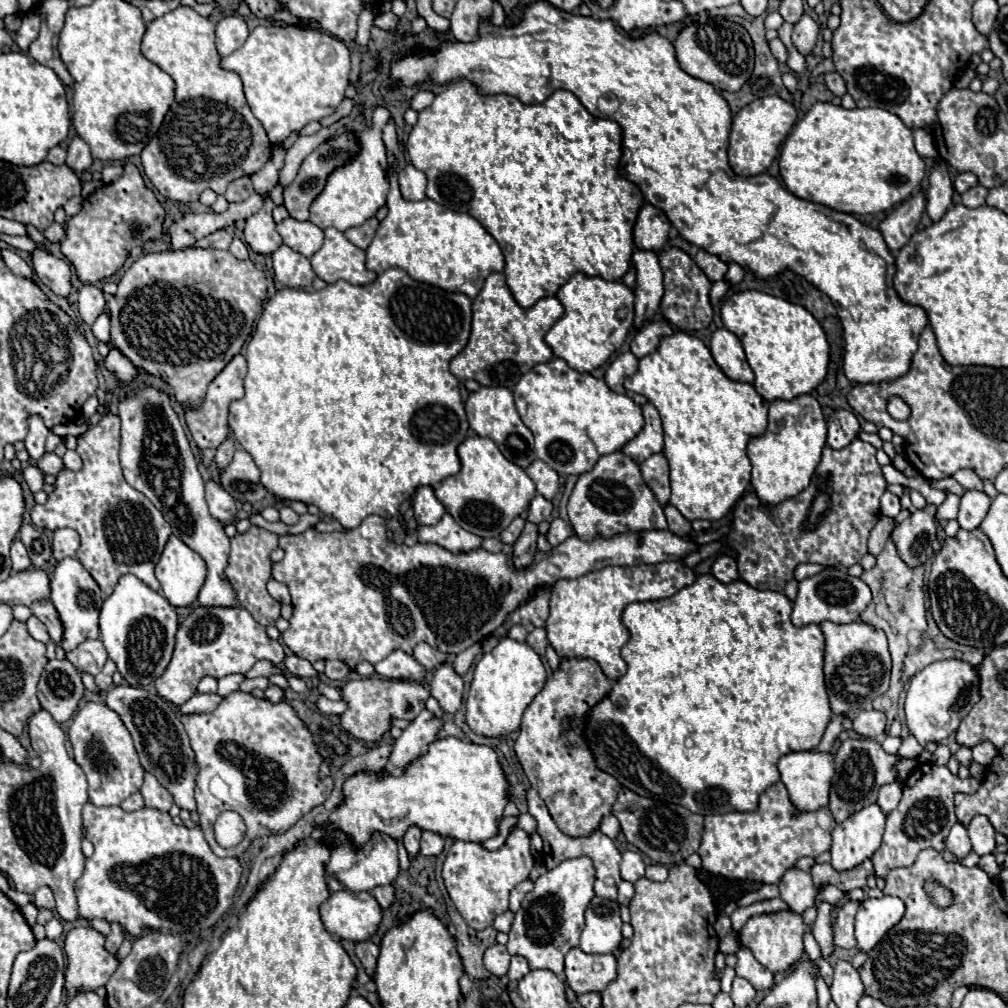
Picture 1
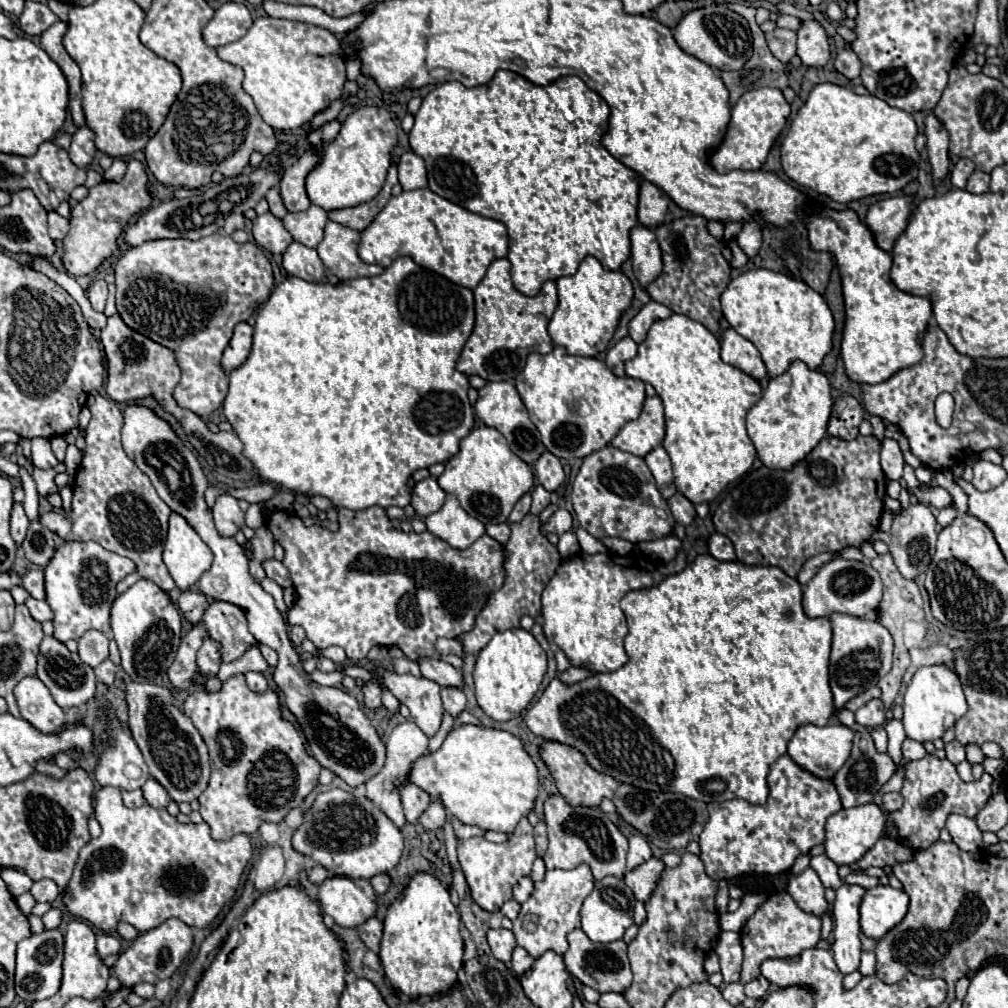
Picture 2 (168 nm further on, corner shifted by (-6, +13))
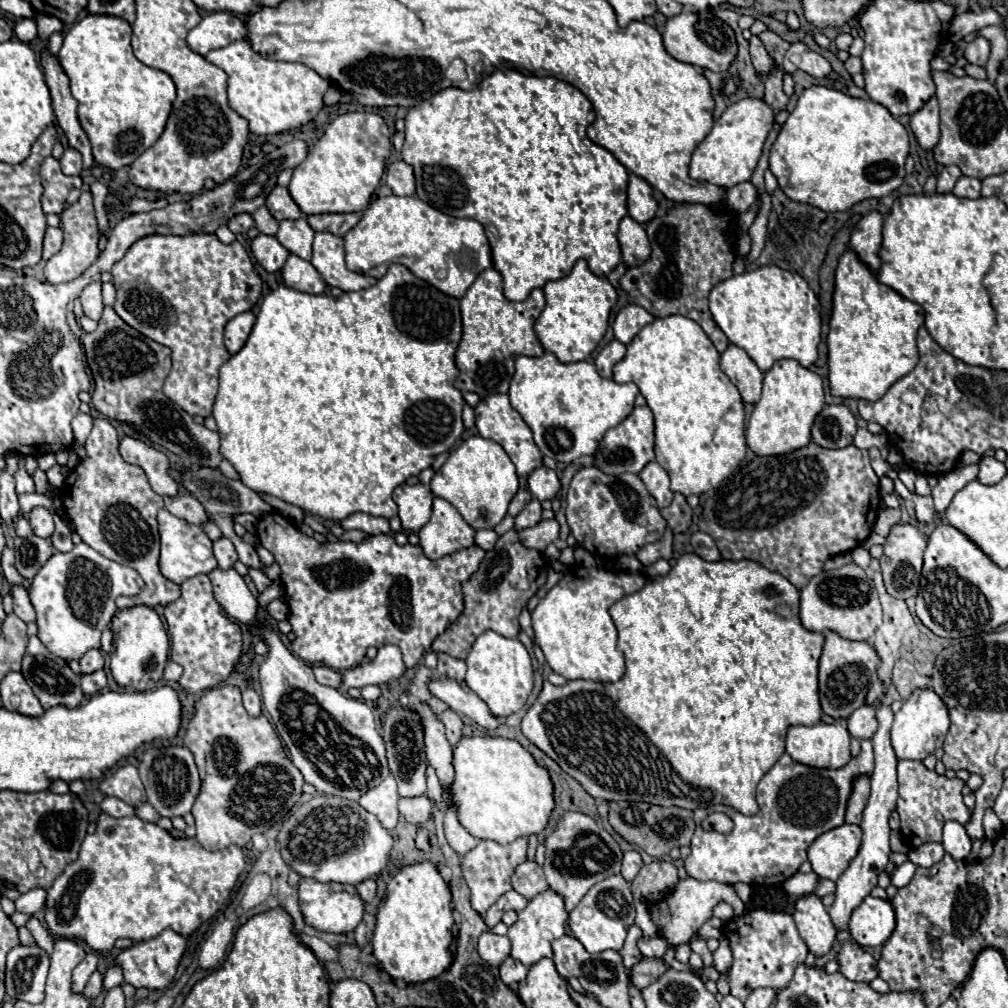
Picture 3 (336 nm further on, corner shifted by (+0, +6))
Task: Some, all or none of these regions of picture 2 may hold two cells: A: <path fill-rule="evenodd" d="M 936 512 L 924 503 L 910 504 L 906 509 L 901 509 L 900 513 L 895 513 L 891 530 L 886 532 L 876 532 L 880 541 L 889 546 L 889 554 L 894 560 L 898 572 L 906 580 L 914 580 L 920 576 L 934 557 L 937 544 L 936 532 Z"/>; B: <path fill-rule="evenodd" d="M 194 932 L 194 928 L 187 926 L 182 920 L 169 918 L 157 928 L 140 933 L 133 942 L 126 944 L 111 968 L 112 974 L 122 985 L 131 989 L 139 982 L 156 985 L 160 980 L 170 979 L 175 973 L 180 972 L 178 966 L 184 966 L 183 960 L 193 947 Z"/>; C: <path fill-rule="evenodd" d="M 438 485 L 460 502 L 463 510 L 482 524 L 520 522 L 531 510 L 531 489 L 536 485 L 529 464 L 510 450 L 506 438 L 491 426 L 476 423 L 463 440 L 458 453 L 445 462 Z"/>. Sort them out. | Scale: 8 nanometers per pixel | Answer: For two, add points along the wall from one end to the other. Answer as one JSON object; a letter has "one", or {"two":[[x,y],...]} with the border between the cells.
{"A":"one","B":"one","C":{"two":[[530,493],[524,493],[515,502],[509,512],[508,521]]}}

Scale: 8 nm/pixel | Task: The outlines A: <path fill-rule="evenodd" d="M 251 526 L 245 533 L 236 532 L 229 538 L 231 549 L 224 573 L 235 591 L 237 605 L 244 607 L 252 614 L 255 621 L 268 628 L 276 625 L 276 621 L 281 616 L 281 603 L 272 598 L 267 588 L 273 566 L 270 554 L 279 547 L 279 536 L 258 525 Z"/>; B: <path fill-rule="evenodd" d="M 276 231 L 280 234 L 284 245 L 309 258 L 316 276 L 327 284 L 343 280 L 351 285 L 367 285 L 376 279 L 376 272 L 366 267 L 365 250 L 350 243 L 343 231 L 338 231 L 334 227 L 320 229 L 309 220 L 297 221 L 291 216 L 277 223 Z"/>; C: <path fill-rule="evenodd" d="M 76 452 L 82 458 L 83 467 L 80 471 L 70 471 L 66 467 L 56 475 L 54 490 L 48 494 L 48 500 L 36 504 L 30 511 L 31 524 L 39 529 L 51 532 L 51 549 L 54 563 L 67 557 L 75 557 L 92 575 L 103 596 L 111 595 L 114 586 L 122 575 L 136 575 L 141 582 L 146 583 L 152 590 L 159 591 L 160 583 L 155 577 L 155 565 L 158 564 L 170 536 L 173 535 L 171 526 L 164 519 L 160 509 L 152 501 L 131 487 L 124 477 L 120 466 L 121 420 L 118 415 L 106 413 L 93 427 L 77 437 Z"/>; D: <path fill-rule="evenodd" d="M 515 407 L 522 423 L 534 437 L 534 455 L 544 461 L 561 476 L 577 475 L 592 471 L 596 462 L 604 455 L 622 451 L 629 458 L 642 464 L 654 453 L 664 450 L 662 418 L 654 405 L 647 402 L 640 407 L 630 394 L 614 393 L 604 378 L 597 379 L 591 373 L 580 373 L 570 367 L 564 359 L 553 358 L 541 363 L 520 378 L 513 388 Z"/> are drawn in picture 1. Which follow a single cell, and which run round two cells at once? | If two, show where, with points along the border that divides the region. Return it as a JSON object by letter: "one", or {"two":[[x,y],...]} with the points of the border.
{"A":"one","B":{"two":[[323,229],[323,242],[311,258]]},"C":{"two":[[50,531],[61,527],[74,529],[79,535],[80,541],[75,556]]},"D":{"two":[[641,407],[643,426],[621,450]]}}

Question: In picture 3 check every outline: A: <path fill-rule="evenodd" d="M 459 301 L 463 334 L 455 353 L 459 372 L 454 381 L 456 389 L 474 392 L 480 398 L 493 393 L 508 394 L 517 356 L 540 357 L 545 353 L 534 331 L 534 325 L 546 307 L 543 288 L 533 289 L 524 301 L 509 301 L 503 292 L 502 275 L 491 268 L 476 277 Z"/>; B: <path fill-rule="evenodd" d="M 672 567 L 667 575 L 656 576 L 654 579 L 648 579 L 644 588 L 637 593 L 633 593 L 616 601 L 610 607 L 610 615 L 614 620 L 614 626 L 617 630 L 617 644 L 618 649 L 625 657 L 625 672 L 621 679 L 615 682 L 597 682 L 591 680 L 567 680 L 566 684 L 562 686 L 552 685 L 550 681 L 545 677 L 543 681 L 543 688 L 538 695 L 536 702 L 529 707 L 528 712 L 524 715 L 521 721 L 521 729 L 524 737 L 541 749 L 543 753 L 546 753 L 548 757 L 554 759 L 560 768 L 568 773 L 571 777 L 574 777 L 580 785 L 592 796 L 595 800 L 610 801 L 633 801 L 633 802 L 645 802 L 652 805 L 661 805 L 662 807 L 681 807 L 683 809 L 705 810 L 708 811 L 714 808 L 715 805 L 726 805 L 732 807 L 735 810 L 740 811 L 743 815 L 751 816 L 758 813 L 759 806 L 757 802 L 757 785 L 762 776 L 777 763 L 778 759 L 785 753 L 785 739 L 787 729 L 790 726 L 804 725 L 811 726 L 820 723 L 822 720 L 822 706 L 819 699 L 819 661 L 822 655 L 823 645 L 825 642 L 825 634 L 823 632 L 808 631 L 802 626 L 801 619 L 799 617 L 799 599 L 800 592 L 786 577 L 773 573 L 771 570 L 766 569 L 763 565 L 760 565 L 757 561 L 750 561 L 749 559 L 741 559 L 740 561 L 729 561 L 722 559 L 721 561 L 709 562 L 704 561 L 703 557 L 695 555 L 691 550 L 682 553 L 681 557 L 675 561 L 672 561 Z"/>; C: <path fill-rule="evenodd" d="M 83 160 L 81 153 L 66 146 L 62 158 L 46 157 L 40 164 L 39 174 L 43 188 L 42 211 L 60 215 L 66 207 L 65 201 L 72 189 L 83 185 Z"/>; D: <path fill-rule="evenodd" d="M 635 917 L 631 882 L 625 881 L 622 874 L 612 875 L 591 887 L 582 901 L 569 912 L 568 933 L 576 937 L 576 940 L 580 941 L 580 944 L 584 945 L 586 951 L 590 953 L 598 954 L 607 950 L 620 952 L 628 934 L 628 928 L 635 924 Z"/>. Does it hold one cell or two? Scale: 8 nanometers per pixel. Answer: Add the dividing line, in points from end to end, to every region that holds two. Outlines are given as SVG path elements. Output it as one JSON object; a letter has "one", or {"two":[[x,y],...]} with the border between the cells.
{"A":"one","B":"one","C":{"two":[[59,160],[60,168],[66,174],[81,176]]},"D":"one"}

